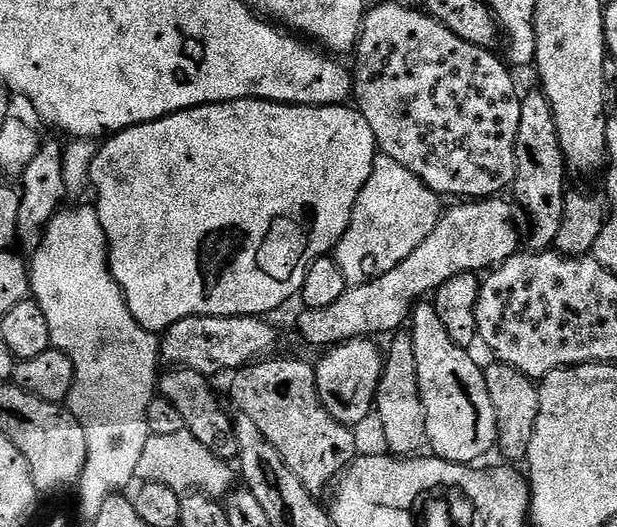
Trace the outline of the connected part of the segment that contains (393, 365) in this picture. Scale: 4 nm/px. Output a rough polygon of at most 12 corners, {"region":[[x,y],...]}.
{"region":[[408,342],[388,348],[376,416],[387,449],[427,447],[418,366]]}

